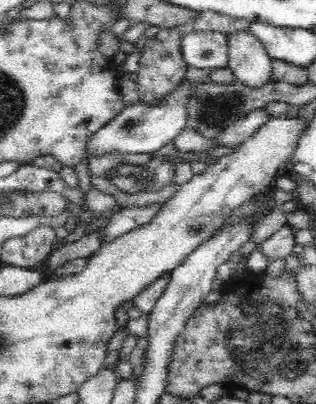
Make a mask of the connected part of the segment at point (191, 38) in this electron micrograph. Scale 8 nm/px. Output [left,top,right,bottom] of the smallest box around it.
[181,28,228,69]

